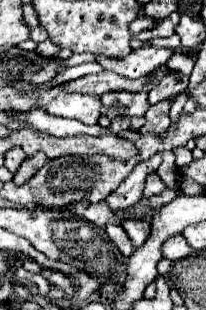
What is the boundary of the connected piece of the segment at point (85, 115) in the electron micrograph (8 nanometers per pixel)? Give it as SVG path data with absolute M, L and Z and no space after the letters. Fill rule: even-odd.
M61 93L49 105L45 105L43 111L49 115L77 119L87 125L95 125L101 115L101 101L99 96Z

